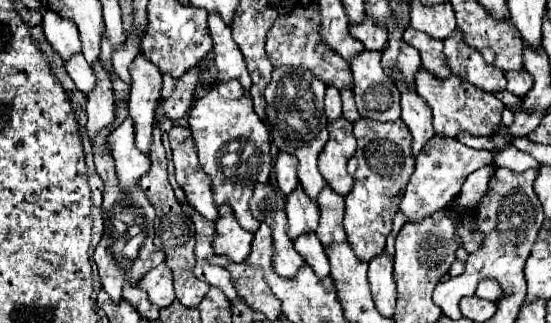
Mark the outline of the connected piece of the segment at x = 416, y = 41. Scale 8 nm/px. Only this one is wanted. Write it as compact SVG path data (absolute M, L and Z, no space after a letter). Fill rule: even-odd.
M407 28L403 32L403 40L419 50L421 60L423 60L423 68L429 74L433 74L435 78L449 78L451 76L451 68L447 64L445 54L443 54L443 42L441 40L433 40L429 34L417 32L413 28Z

